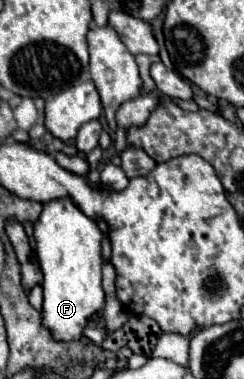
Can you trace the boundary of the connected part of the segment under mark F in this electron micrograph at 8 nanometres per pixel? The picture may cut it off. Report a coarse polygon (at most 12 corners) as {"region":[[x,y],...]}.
{"region":[[72,200],[34,224],[42,326],[76,342],[104,310],[102,232]]}

